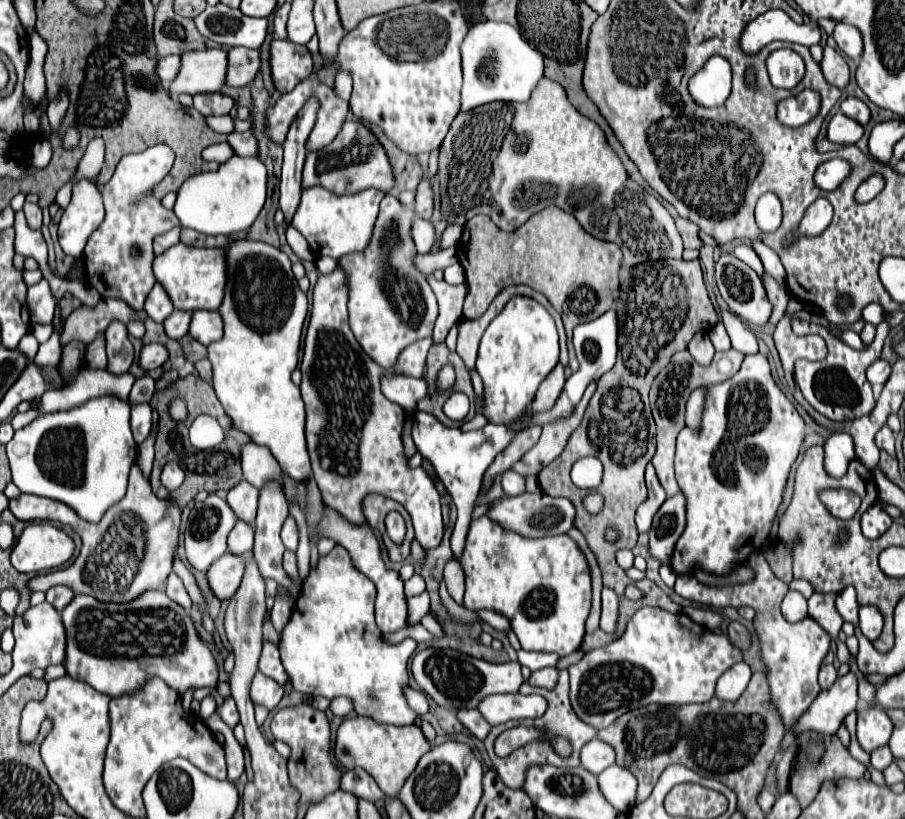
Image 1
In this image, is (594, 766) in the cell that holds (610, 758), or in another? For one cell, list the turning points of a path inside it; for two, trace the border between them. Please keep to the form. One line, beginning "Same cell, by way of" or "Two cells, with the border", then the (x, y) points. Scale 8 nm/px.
Same cell, by way of (602, 762)

